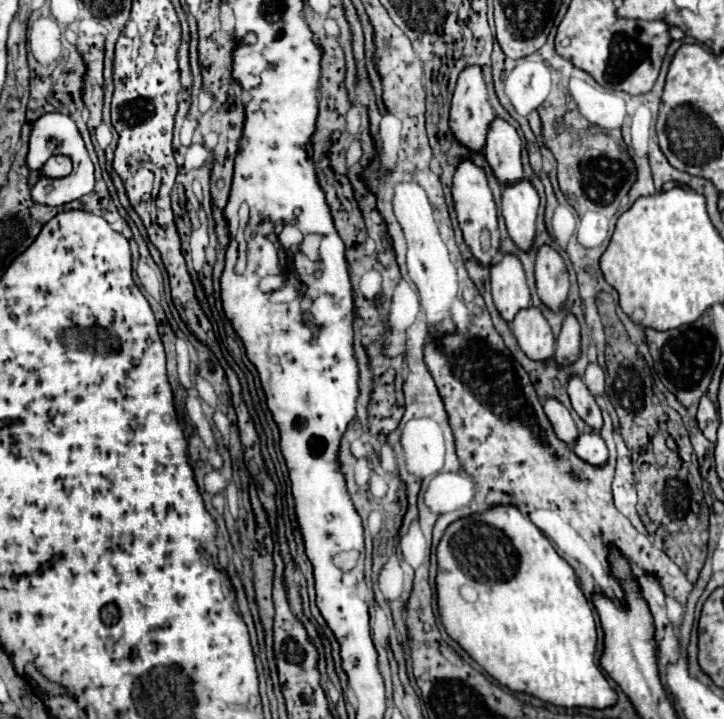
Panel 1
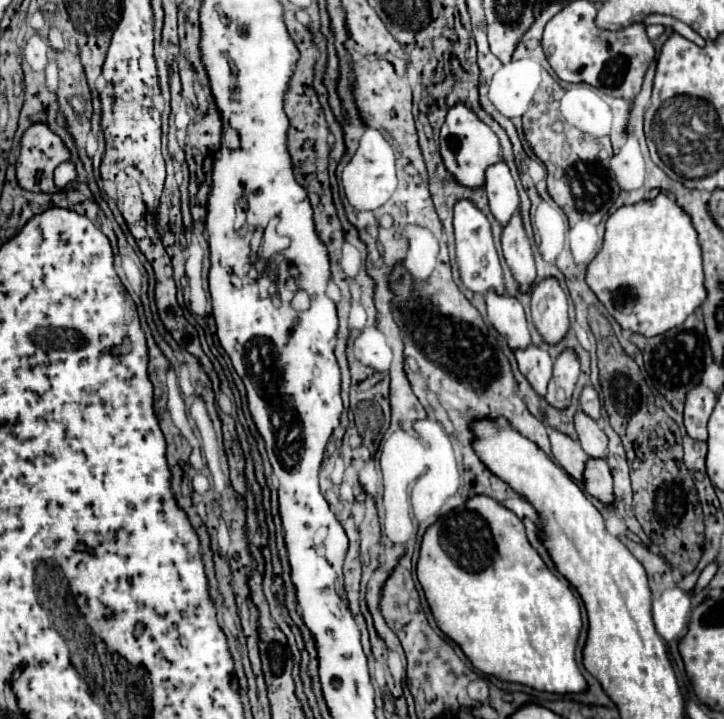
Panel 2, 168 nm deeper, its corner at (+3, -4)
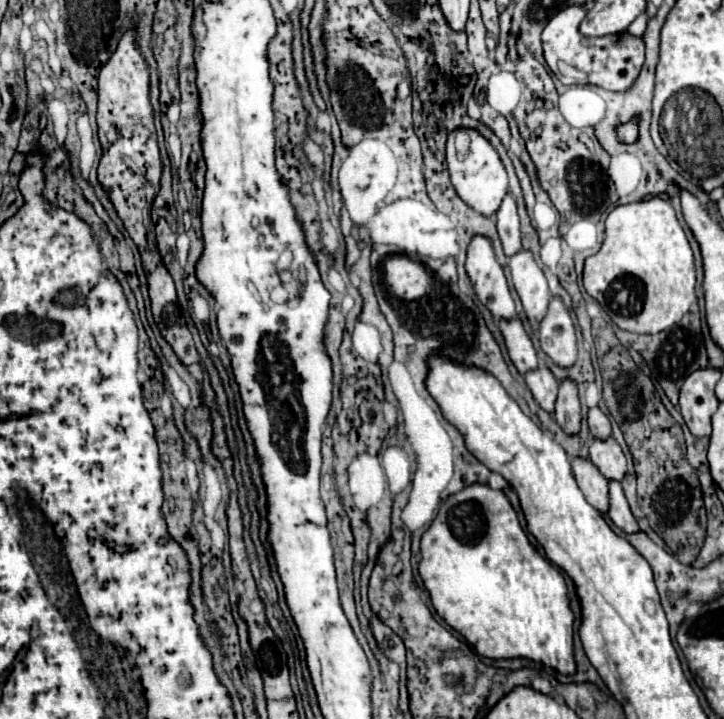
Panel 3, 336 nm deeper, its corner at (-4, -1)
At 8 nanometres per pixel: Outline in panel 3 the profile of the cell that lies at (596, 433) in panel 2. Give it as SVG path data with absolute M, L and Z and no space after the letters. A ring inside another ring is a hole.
M592 439L590 461L598 467L598 471L608 481L622 481L626 475L626 457L614 439L610 439L610 441Z

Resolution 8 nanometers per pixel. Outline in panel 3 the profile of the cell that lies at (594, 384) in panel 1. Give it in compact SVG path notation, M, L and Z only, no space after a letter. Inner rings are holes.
M598 407L588 411L588 427L590 427L592 437L596 437L596 439L610 439L610 433L612 433L610 431L610 421Z

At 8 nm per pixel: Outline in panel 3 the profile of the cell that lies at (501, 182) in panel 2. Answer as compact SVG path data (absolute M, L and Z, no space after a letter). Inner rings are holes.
M508 193L506 199L502 201L498 213L496 213L496 227L498 227L498 237L502 241L502 249L506 257L516 255L522 251L520 243L520 223L518 223L518 211L516 211L516 201Z

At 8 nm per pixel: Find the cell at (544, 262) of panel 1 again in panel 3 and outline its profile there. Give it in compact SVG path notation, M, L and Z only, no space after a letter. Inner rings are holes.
M552 297L538 335L542 351L558 367L572 367L576 363L576 329L560 297Z

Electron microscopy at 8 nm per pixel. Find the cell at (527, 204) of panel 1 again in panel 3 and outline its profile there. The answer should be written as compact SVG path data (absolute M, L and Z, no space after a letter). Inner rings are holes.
M522 249L510 259L510 273L516 293L526 311L526 317L530 321L530 327L538 331L540 321L544 319L548 311L548 303L552 299L546 277L542 269L536 265L532 253L526 249Z

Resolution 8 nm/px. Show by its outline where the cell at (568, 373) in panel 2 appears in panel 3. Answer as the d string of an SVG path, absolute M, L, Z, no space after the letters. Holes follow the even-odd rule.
M572 381L560 383L554 419L566 435L578 435L580 433L580 421L582 421L580 401L578 401L578 389Z

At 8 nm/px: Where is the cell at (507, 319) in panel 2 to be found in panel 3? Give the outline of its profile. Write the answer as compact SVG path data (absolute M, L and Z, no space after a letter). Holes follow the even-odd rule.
M518 317L510 319L510 321L500 321L498 323L502 335L504 335L504 343L506 343L506 351L514 363L514 367L518 369L520 375L532 371L538 367L538 357L536 351L532 347L530 337L526 335L522 321Z

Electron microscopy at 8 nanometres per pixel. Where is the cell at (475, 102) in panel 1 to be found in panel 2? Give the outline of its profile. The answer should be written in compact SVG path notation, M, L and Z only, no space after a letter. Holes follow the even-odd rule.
M457 102L449 108L445 124L441 128L441 156L447 170L459 180L459 184L483 186L485 168L499 160L501 144L495 132L485 122L481 122L479 116L465 102Z

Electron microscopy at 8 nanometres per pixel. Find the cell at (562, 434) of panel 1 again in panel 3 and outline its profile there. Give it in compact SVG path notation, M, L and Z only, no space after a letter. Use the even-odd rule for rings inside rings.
M574 457L572 459L572 471L578 481L578 487L582 489L586 501L598 509L600 513L608 513L610 509L610 495L608 495L608 481L594 469L590 459Z

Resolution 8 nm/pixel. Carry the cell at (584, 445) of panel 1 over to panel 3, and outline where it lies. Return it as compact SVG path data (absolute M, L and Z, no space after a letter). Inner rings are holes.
M610 481L610 511L608 511L608 517L624 533L638 533L640 531L636 519L630 513L630 507L628 507L628 501L622 493L622 487L616 481Z

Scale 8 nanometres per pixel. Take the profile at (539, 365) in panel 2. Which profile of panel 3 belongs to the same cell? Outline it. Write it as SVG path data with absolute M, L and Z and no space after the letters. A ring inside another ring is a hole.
M540 367L524 375L524 383L528 385L534 401L550 415L554 415L554 403L558 395L558 381L550 373L550 369Z

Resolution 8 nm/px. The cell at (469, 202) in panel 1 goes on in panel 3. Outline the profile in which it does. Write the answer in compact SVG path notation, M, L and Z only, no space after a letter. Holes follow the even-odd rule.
M474 237L470 241L466 273L472 281L476 297L492 313L492 319L496 323L500 319L512 319L516 315L504 271L498 265L494 249L486 237Z

